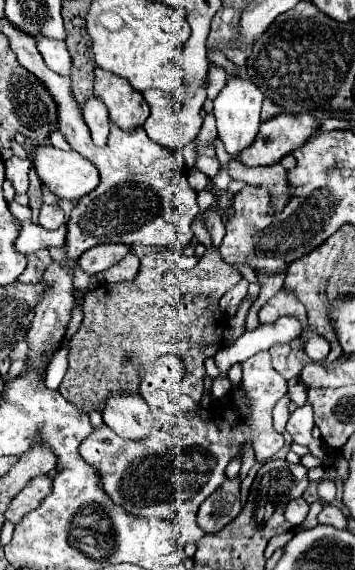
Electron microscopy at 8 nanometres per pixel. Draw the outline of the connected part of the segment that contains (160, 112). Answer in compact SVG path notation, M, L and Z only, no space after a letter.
M206 83L186 101L186 107L182 109L180 117L174 115L172 109L168 109L168 99L158 101L158 91L148 91L144 99L150 105L150 117L144 123L144 129L148 131L148 137L164 147L170 147L174 151L180 151L186 143L190 143L200 127L202 127L202 117L200 107L204 105L206 99Z

